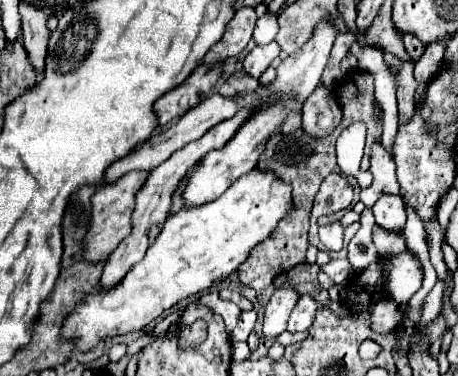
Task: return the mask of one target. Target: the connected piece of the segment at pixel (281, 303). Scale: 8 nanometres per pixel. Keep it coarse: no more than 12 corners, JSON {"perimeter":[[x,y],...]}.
{"perimeter":[[289,285],[271,295],[263,337],[273,339],[287,329],[299,295]]}

